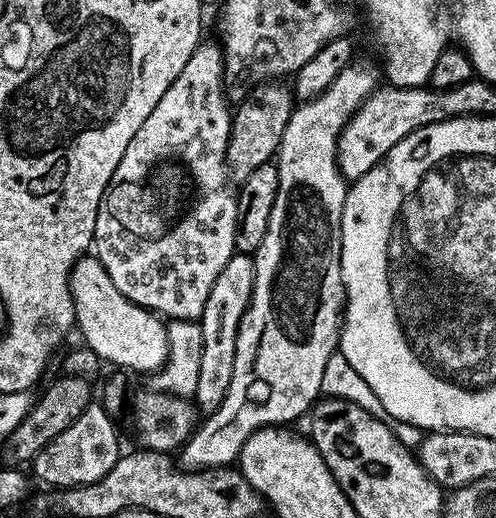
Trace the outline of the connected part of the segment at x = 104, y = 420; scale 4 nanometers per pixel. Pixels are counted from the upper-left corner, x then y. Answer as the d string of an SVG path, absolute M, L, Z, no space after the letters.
M93 404L70 424L46 448L40 450L40 455L34 459L36 474L44 482L49 482L49 487L63 488L65 486L85 486L94 480L102 480L110 468L120 458L122 447L120 447L120 438L116 435L116 426L113 415L104 410L100 404Z

